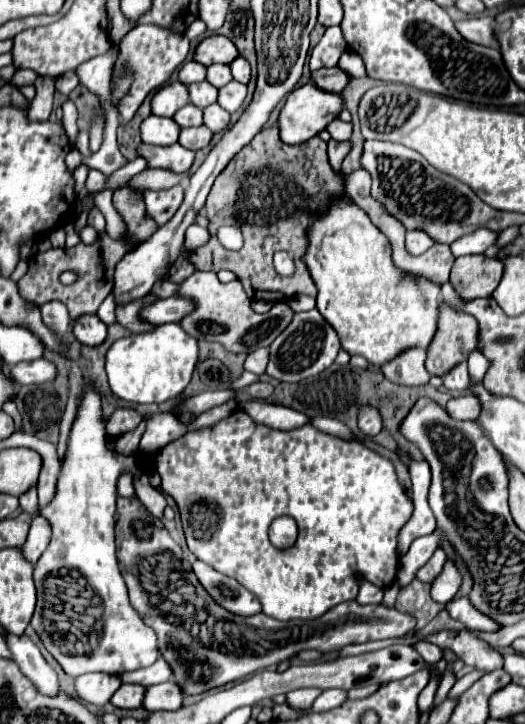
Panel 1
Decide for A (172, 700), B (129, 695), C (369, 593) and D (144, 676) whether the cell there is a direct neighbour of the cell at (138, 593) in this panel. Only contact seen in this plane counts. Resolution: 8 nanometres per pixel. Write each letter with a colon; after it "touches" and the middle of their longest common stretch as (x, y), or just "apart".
A: touches (181, 687)
B: apart
C: touches (362, 603)
D: touches (170, 666)

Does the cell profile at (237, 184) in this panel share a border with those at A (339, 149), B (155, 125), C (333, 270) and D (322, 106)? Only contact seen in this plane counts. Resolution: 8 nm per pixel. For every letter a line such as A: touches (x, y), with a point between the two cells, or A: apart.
A: touches (329, 160)
B: apart
C: touches (308, 244)
D: touches (292, 144)

